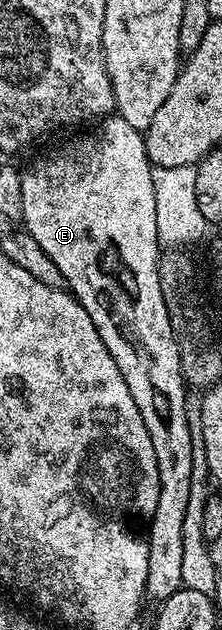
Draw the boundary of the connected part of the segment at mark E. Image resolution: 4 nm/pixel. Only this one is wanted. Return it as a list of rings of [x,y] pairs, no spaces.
[[[116,113],[100,120],[98,127],[101,128],[94,135],[85,135],[21,171],[23,213],[20,222],[24,230],[39,241],[39,249],[55,261],[73,298],[87,309],[87,317],[91,317],[99,337],[103,337],[103,345],[107,345],[107,353],[111,353],[115,365],[119,365],[119,373],[123,373],[123,381],[127,381],[127,389],[139,408],[139,417],[143,417],[143,425],[147,425],[159,465],[159,501],[155,501],[149,526],[145,593],[150,600],[160,601],[171,597],[171,593],[183,585],[183,516],[187,513],[187,497],[191,493],[193,444],[189,428],[190,404],[185,403],[187,384],[181,368],[181,347],[159,285],[159,260],[163,251],[155,229],[154,166],[147,157],[145,136]]]

